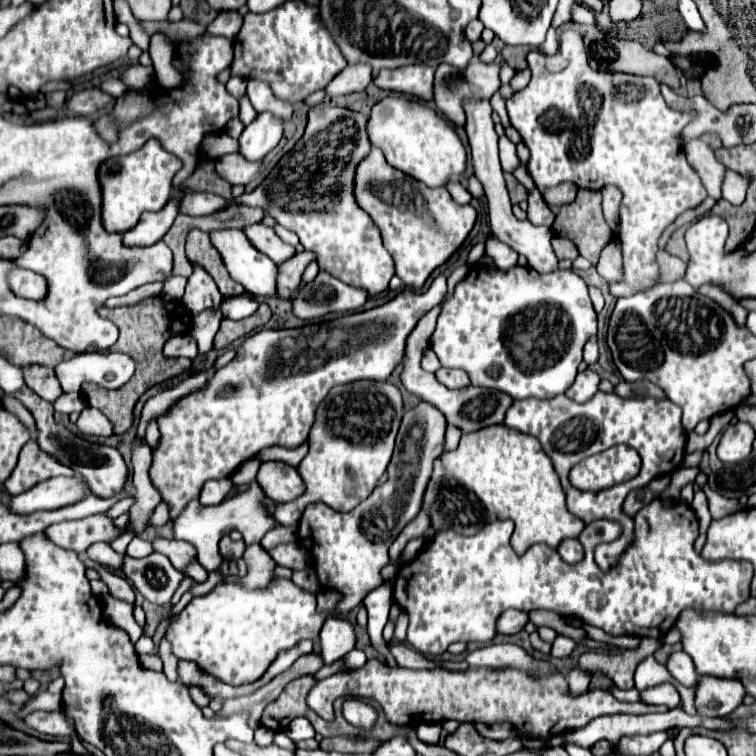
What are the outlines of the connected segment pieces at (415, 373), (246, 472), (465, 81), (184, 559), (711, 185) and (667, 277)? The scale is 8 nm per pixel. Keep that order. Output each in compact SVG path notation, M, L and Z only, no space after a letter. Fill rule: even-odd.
M440 305L434 307L432 311L428 311L428 315L424 315L420 319L420 323L416 325L416 329L408 335L406 357L404 357L404 371L400 375L400 381L402 381L404 389L408 393L416 395L420 401L432 403L432 407L436 407L446 417L446 423L458 427L462 433L474 433L474 431L484 429L484 427L490 427L490 425L500 425L504 421L504 415L506 415L508 407L512 405L512 397L508 397L502 391L474 387L474 385L464 387L464 389L446 389L432 373L426 373L420 367L420 357L422 357L424 347L428 347L428 341L430 341L430 335L434 331L438 313L440 313Z
M250 459L246 461L244 465L240 465L236 469L236 473L230 477L234 485L244 485L244 483L250 483L254 477L256 477L256 471L260 467L260 459Z
M472 61L474 65L468 67L468 71L460 71L452 65L440 65L436 69L436 79L434 79L434 101L436 107L456 125L464 125L464 109L462 109L462 101L466 97L472 99L488 99L492 97L498 87L500 87L500 69L502 65L496 63L482 63L482 61Z
M156 539L154 551L164 553L178 571L192 577L196 583L204 583L208 579L208 571L198 563L196 549L190 543L174 539Z
M692 139L684 145L684 153L688 153L688 161L690 165L696 169L696 173L700 175L706 191L710 197L714 197L716 201L722 197L722 183L724 183L724 175L726 175L726 165L718 161L718 157L714 155L714 149L704 143L702 139Z
M664 249L658 251L658 265L660 265L660 281L678 281L684 279L686 263L678 257L668 255Z

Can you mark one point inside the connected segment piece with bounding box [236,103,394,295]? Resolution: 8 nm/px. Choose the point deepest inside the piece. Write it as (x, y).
(309, 192)

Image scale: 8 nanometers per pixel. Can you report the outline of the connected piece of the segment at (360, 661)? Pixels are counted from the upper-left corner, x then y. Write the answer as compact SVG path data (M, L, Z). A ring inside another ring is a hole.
M358 649L350 651L350 653L348 653L348 655L344 655L342 659L344 659L344 665L342 665L342 669L340 669L340 671L360 669L360 667L366 663L366 655L364 655L364 651L358 651Z

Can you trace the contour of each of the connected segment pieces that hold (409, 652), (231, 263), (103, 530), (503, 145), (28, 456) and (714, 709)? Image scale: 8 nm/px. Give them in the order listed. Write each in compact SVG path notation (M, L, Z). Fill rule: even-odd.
M398 643L398 645L390 647L390 653L394 655L396 663L400 667L406 667L406 669L432 669L432 667L436 667L434 661L428 661L426 657L422 657L420 653L416 653L414 649L410 649L404 643Z
M224 229L224 231L214 231L210 233L212 243L216 245L216 249L220 251L224 265L228 269L228 273L232 275L234 281L238 281L246 293L252 293L256 297L276 297L276 263L272 263L264 253L256 251L252 247L252 243L248 243L248 237L242 231L236 229Z
M104 513L78 519L78 521L64 521L48 527L46 537L56 543L58 547L84 553L92 543L100 541L112 541L116 535L122 533L122 529L116 529L112 519L108 519Z
M501 136L498 141L498 148L503 171L512 174L521 165L516 153L516 146L506 136Z
M30 439L24 449L20 451L20 459L18 465L14 467L12 475L4 481L4 487L10 495L18 495L28 491L32 485L52 479L52 477L72 477L74 471L62 463L58 463L56 459L52 459L50 455L44 455L38 445L36 439Z
M702 677L696 687L696 709L706 717L726 717L744 703L746 691L738 679Z

